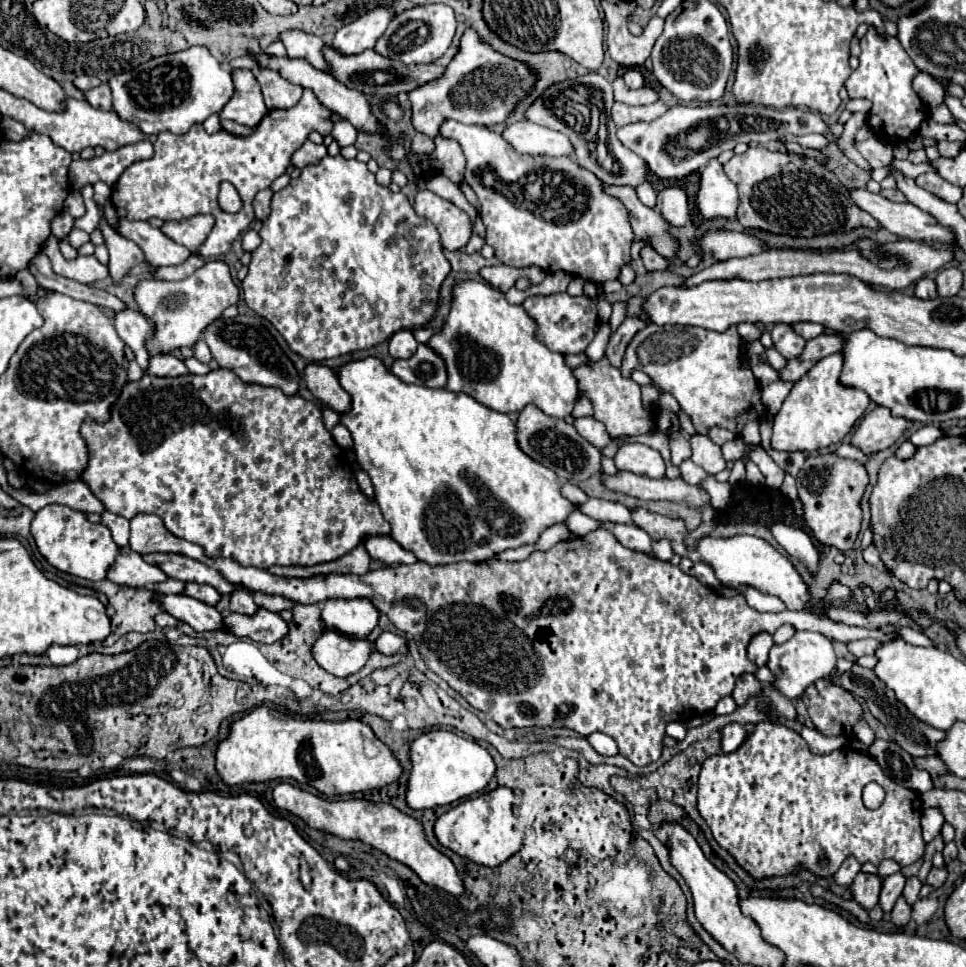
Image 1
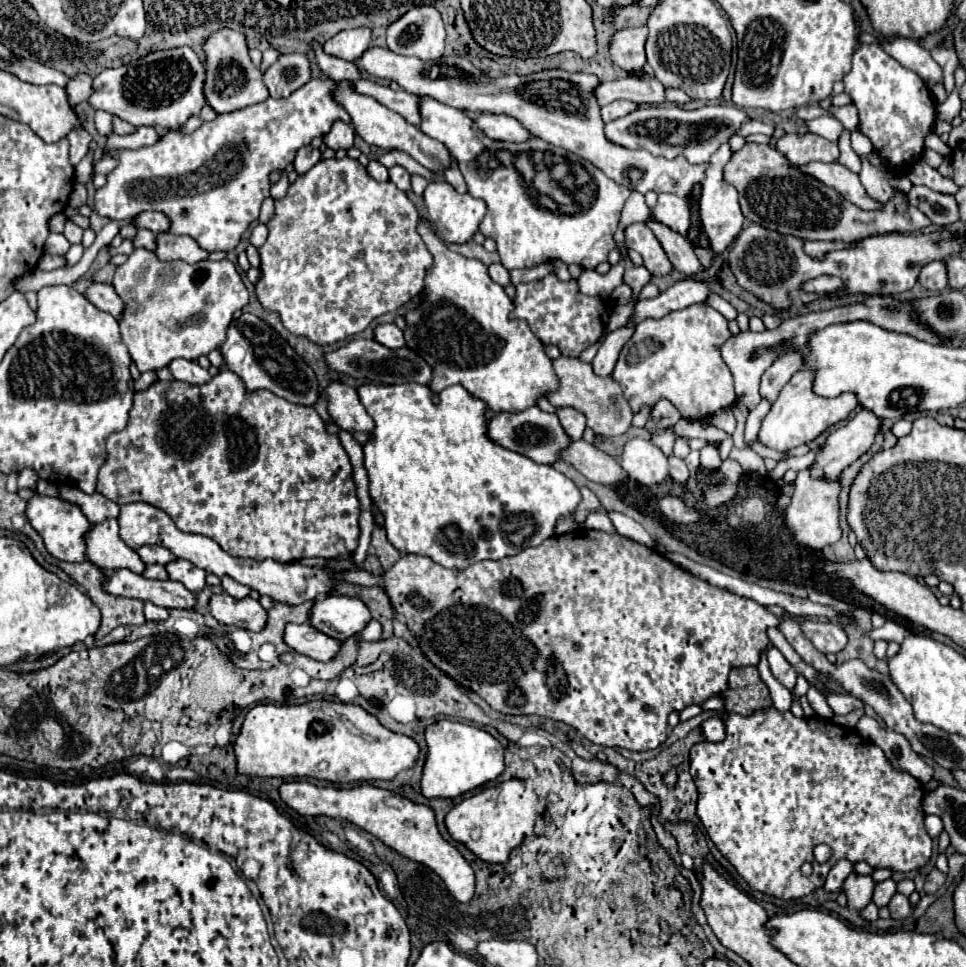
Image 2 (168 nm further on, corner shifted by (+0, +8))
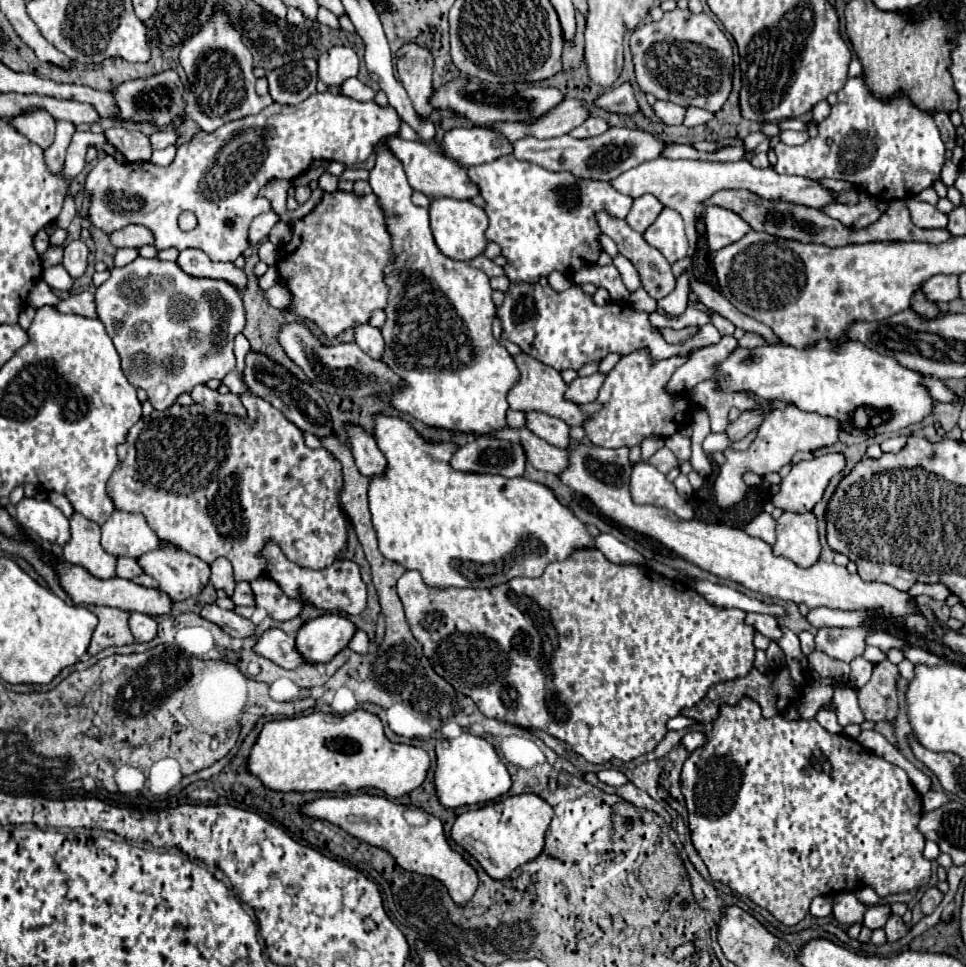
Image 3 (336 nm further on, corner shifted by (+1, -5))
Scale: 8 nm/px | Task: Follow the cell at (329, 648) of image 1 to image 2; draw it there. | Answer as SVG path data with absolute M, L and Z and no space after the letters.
M287 624L283 632L283 640L297 654L321 662L329 662L339 652L341 646L341 642L317 632L311 624Z

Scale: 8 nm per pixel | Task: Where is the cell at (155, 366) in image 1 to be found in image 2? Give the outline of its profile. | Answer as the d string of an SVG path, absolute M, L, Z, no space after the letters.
M173 360L173 364L169 364L169 370L173 372L177 380L197 384L197 386L207 384L211 380L211 374L205 368L201 368L197 362L191 362L191 360Z

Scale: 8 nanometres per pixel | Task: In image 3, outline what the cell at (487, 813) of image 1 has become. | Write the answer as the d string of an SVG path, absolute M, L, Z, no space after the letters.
M514 795L462 813L452 827L452 839L466 849L492 879L506 879L516 867L540 855L552 815L552 807L538 795Z

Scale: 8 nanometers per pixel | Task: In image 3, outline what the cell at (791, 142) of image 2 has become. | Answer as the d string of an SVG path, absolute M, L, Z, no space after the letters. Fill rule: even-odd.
M864 75L850 77L844 89L838 91L838 105L834 105L832 113L822 123L818 123L818 131L820 135L816 139L810 139L808 143L798 147L778 143L774 147L778 157L774 171L812 179L846 179L854 185L860 185L864 191L868 191L872 197L880 201L892 201L892 199L910 199L922 189L932 187L932 183L940 177L940 169L944 165L946 147L940 139L932 115L912 105L912 99L904 93L894 93L892 97L884 99L874 97L864 81ZM828 137L832 137L832 145L826 147Z

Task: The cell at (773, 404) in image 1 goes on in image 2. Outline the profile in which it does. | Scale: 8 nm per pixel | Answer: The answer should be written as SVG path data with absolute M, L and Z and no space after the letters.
M761 400L747 416L747 424L745 424L745 446L751 446L755 440L757 440L757 432L759 432L759 426L765 418L765 414L769 412L771 404L767 400Z

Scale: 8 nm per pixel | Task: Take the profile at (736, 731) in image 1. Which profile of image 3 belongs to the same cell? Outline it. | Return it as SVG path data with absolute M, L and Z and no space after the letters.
M690 731L690 733L686 733L684 735L684 739L682 739L682 745L692 753L692 751L696 751L700 745L704 745L704 741L706 741L706 735L704 733L698 733L698 731Z

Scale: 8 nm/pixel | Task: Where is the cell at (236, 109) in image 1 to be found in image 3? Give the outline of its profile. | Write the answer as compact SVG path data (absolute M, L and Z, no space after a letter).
M216 11L210 21L192 39L184 43L180 51L180 63L190 83L186 97L186 113L200 125L202 131L216 131L230 121L256 115L272 103L270 95L260 97L256 93L252 53L242 43L230 19L220 11Z

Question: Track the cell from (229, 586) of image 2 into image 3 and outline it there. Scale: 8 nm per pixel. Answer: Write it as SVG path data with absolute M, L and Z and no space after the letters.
M216 559L210 567L212 567L212 577L210 577L212 585L216 589L226 591L226 595L232 597L234 595L234 587L236 587L236 581L232 577L232 565L226 559Z

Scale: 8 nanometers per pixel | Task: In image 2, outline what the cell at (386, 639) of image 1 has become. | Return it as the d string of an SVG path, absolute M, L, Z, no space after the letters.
M371 620L359 634L367 642L377 642L377 640L381 640L381 624L377 620Z

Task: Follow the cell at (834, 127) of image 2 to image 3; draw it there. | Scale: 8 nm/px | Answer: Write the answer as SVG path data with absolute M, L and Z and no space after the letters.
M782 131L780 133L780 141L786 145L804 145L808 139L810 137L806 131Z

